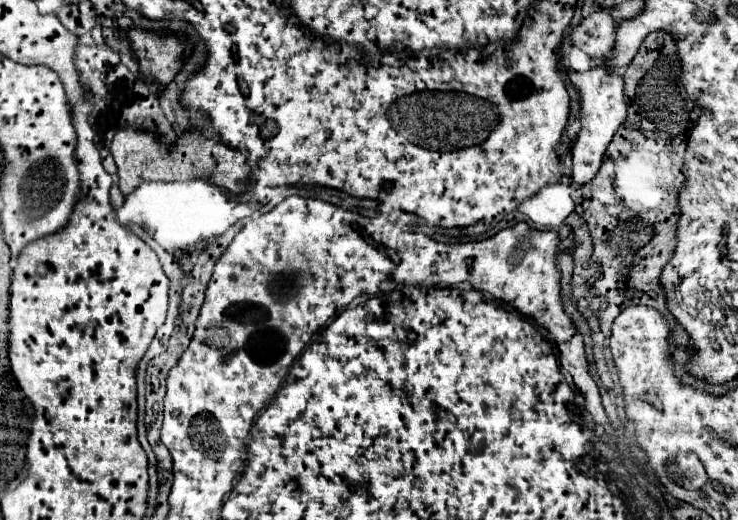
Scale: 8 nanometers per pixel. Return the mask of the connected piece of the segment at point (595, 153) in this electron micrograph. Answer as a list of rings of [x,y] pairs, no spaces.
[[[597,65],[595,69],[589,69],[585,73],[571,71],[569,77],[581,95],[581,129],[573,145],[571,179],[583,185],[591,181],[591,177],[595,177],[611,139],[615,137],[617,129],[627,121],[627,103],[625,103],[625,91],[623,91],[623,75],[617,71],[609,71],[609,67]]]

